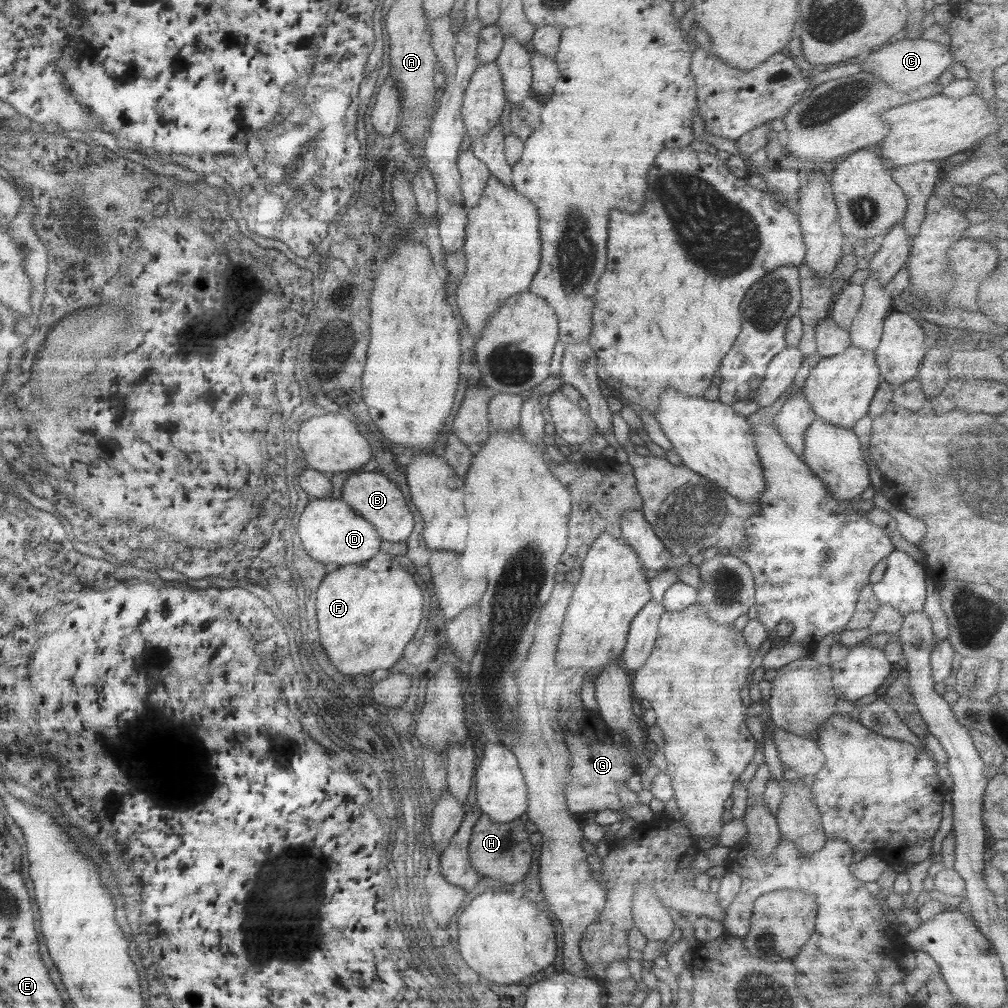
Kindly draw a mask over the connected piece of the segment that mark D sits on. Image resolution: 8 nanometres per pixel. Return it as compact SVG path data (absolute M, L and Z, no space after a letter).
M313 498L297 518L297 534L303 550L321 564L357 564L369 560L377 551L381 539L377 531L341 500L319 500Z

